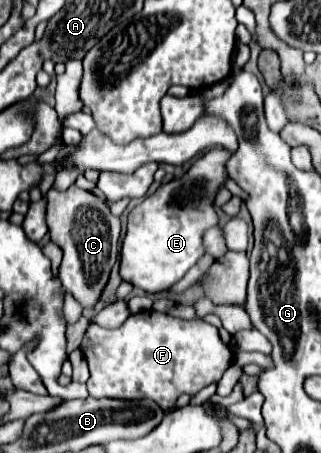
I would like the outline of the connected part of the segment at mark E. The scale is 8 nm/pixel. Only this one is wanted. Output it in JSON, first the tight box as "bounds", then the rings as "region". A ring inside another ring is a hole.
{"bounds":[120,148,232,292],"region":[[[212,148],[208,150],[202,158],[198,158],[190,170],[180,176],[170,180],[168,184],[162,184],[156,194],[144,198],[128,216],[128,232],[122,242],[122,262],[120,262],[120,276],[134,284],[136,288],[142,288],[146,292],[162,292],[174,286],[178,280],[184,278],[184,274],[198,264],[198,260],[206,254],[202,236],[208,228],[218,226],[218,214],[214,210],[214,200],[218,190],[224,186],[228,180],[228,170],[226,162],[232,154],[224,148]]]}

